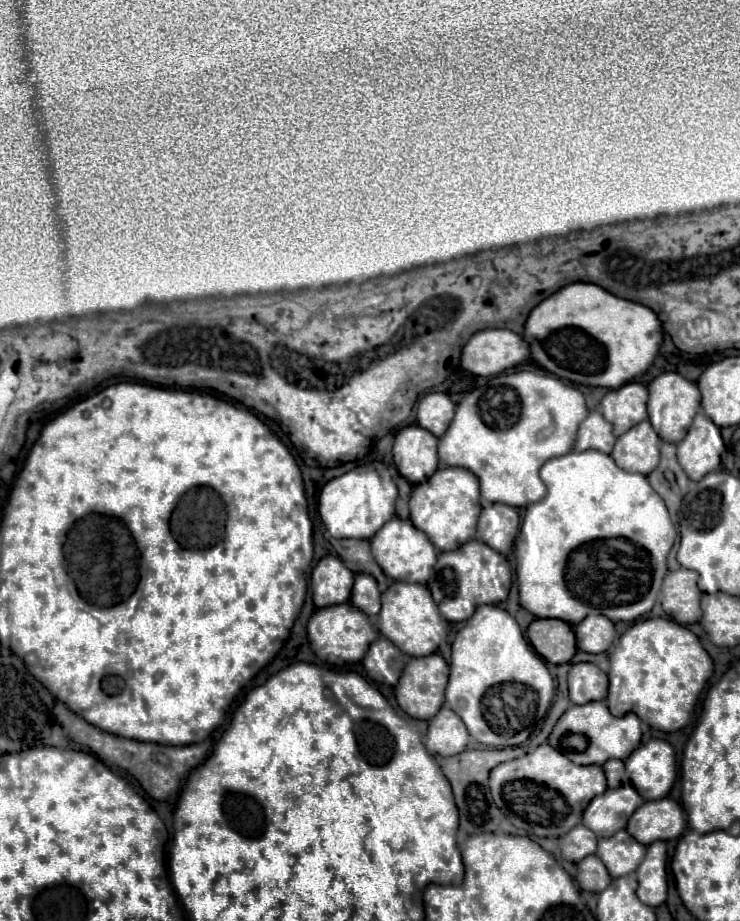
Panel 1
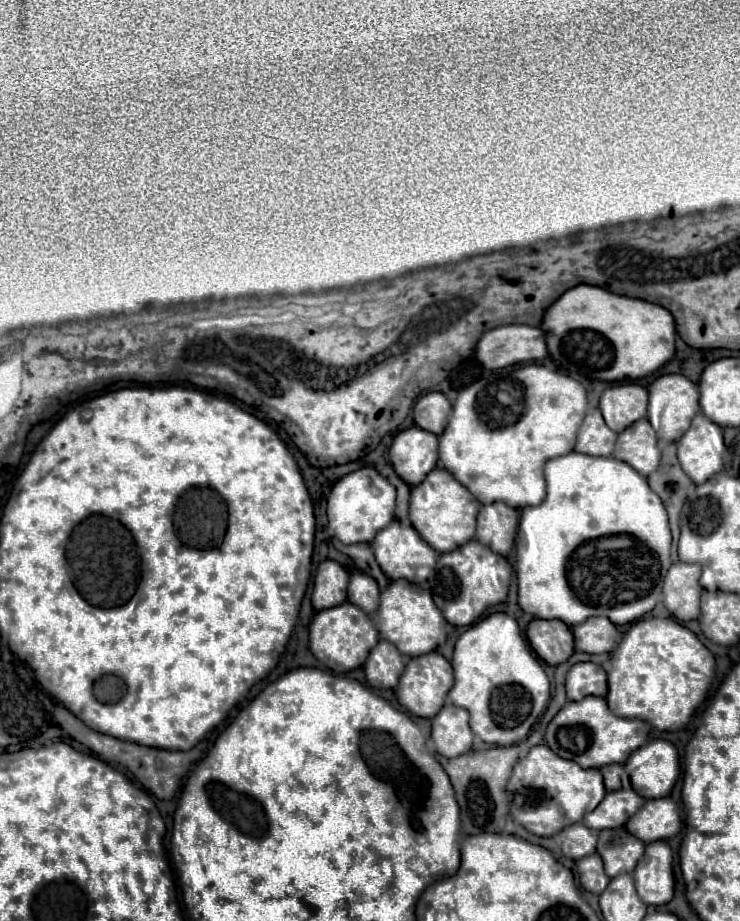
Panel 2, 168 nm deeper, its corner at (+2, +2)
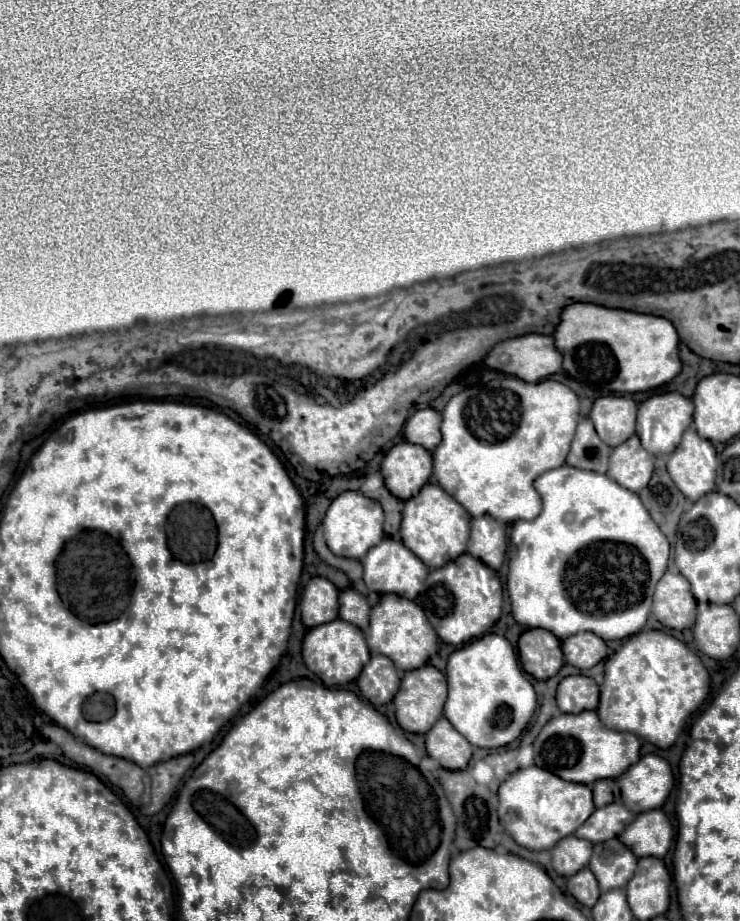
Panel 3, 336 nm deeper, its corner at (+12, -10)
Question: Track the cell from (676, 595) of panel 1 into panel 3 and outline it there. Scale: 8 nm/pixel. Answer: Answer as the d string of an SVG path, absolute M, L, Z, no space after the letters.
M666 572L656 586L652 614L668 628L686 630L696 620L696 598L692 598L688 580L678 572Z

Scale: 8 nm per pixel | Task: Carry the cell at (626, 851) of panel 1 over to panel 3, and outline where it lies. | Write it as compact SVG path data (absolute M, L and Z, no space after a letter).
M612 838L602 844L594 844L594 854L588 868L596 874L600 890L608 892L612 888L624 888L628 878L636 870L638 858L624 846L618 838Z

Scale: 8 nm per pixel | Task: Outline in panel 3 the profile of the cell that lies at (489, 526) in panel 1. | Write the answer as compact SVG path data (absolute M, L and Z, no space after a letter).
M488 514L472 518L466 552L480 558L492 570L498 570L506 556L506 524Z

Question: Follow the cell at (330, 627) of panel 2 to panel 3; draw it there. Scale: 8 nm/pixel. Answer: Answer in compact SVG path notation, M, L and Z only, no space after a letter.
M336 618L332 622L310 628L302 642L302 658L308 670L314 672L326 686L344 686L358 678L360 670L370 658L370 652L362 630L358 626L352 626L350 622Z

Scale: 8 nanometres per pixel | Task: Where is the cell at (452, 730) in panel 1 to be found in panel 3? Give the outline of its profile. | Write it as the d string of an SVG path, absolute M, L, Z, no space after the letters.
M440 718L426 734L426 752L446 770L462 770L472 756L472 746L446 718Z

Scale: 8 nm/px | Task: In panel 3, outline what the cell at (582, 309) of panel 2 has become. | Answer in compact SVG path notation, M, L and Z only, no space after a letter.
M574 302L566 306L560 314L560 322L554 328L556 350L562 354L564 372L598 394L626 394L626 392L646 392L670 382L682 368L678 358L678 334L672 322L652 314L628 312L618 308L604 308L588 302Z

